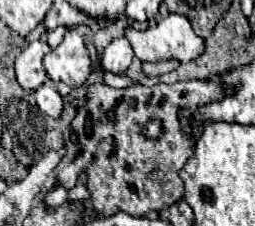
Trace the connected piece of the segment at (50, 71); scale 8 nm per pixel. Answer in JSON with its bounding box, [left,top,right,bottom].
[43,29,99,87]

